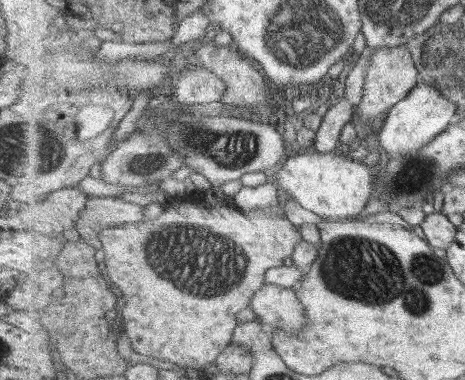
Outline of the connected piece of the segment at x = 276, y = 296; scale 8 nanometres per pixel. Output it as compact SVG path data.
M265 284L256 291L249 306L257 315L256 321L271 326L273 331L283 328L297 334L311 320L305 315L305 305L299 301L295 288Z

